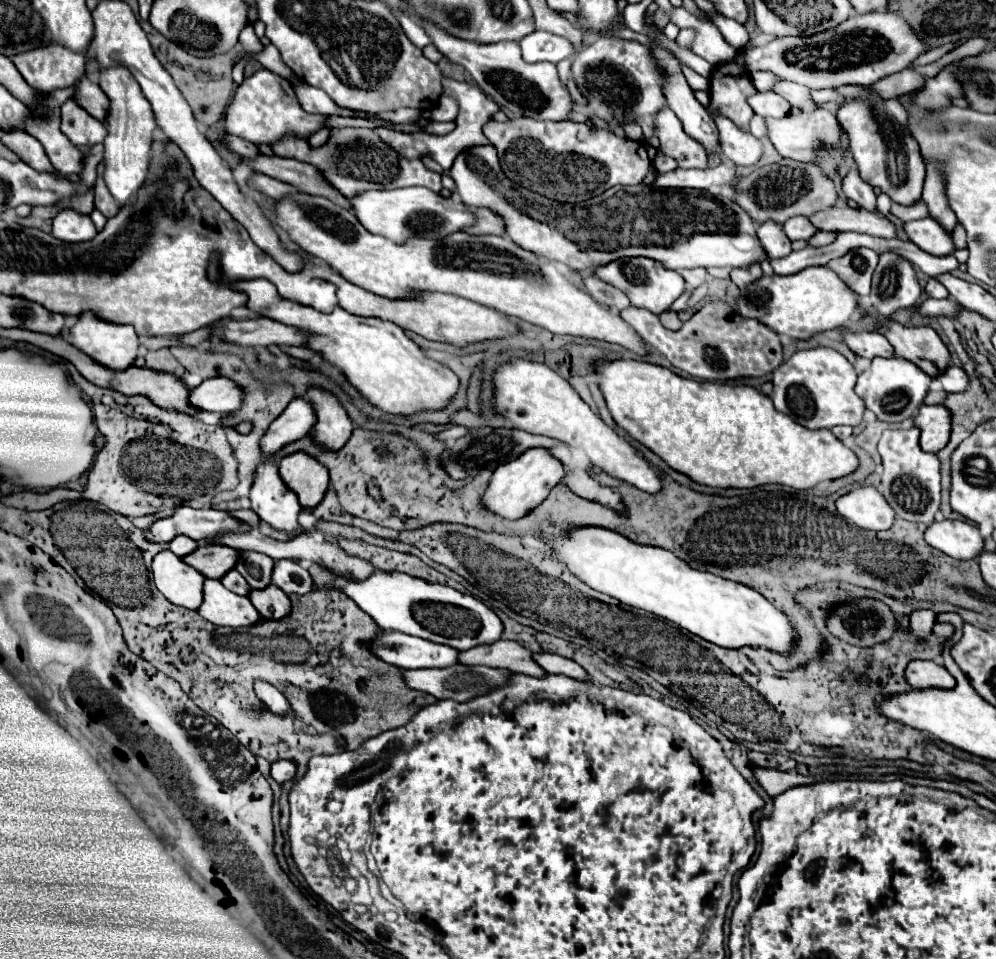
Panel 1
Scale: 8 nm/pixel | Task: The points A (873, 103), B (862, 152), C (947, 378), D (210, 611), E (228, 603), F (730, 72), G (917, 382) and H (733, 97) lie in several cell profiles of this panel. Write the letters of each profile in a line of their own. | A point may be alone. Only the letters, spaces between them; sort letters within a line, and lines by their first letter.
A B
C
D E
F H
G

